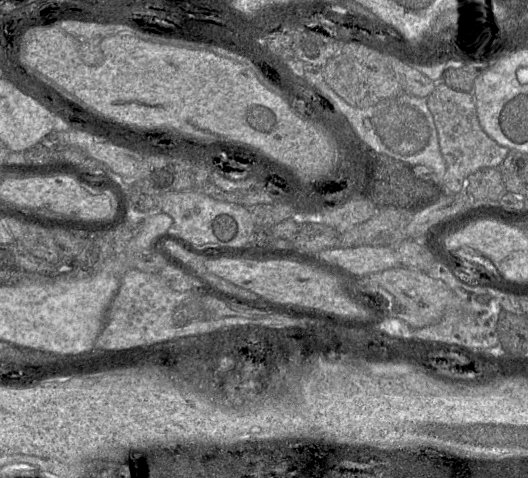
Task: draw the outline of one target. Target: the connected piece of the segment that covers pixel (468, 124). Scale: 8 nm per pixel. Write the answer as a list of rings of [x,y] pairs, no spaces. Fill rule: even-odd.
[[[437,82],[433,92],[426,98],[438,134],[441,154],[446,163],[442,179],[444,193],[456,194],[466,185],[466,178],[482,168],[499,168],[509,149],[490,138],[480,126],[472,93],[450,88]]]

